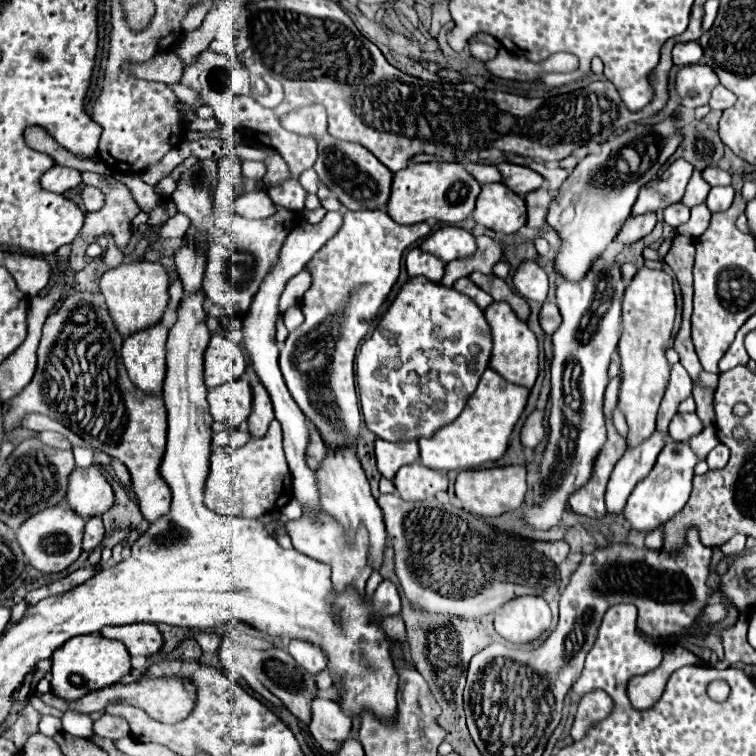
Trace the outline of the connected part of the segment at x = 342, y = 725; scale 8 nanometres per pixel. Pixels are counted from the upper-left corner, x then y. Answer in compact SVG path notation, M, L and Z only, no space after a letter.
M322 697L312 699L312 719L308 723L308 729L312 737L322 745L324 751L336 753L338 745L348 739L350 733L350 717L340 709L336 701L328 701Z

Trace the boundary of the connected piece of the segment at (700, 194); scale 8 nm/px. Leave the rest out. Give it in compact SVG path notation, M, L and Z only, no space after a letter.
M694 171L692 179L690 179L688 187L686 187L686 193L684 193L682 203L684 203L686 207L700 205L700 203L704 203L704 201L706 201L708 191L710 191L710 185L708 185L708 183L704 183L702 173L700 173L700 171Z

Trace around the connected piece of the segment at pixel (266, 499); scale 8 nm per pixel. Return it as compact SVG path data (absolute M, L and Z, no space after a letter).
M276 419L260 439L250 439L240 449L214 449L214 467L208 471L204 503L208 509L230 517L256 519L268 511L280 511L290 501L290 471L282 451L282 427Z

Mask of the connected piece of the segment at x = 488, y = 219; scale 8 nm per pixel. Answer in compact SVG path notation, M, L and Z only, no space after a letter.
M502 183L482 185L472 219L476 225L482 225L496 233L516 233L526 223L524 199L508 191L508 187Z

